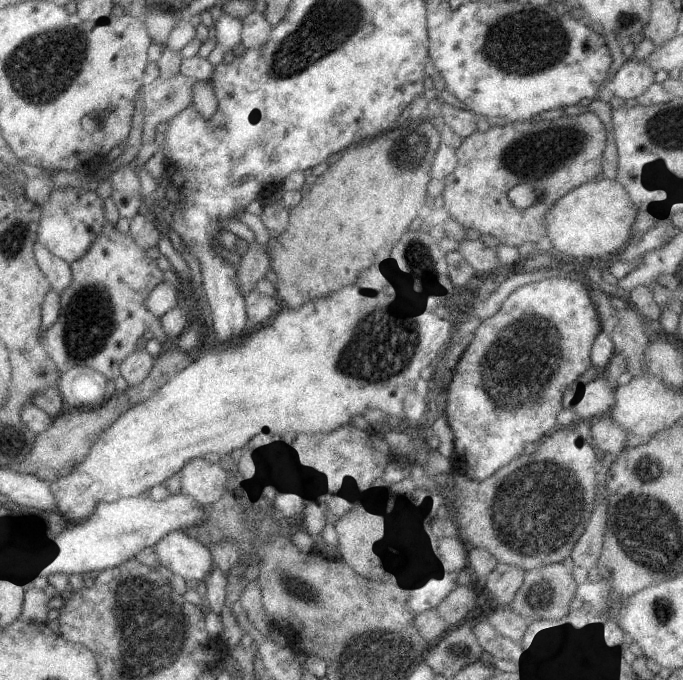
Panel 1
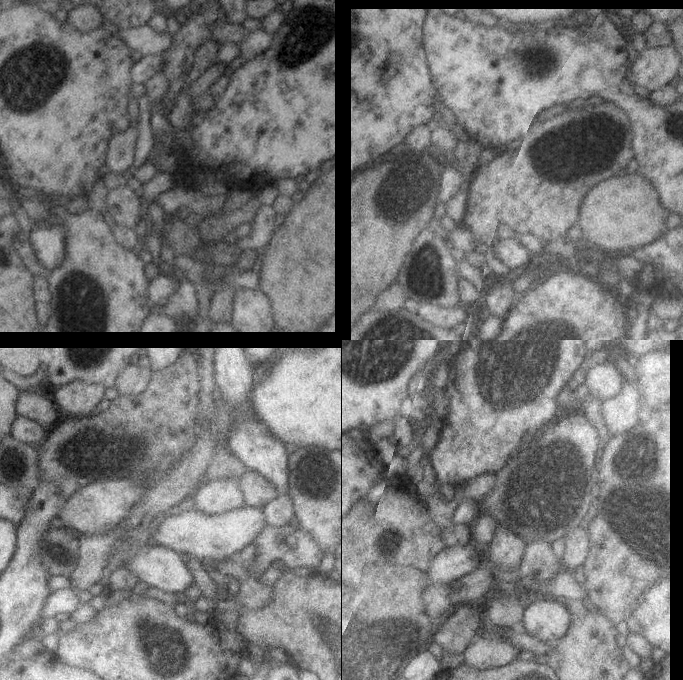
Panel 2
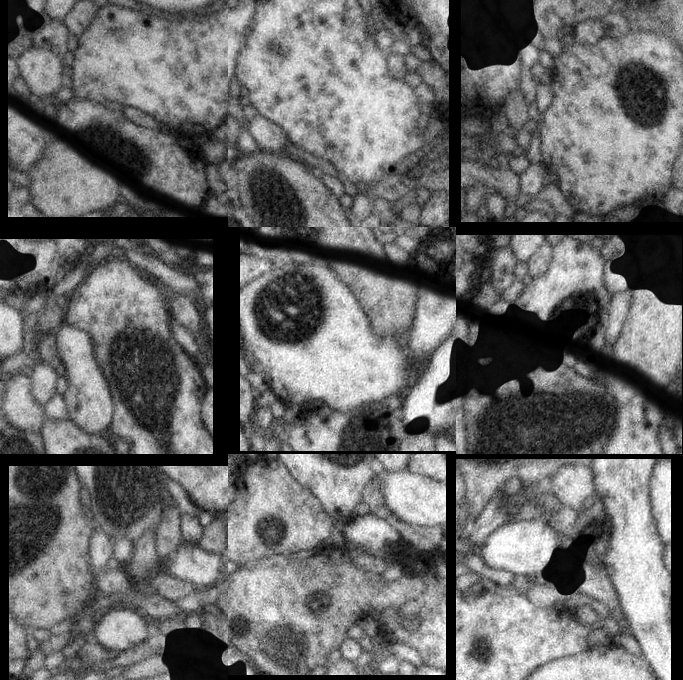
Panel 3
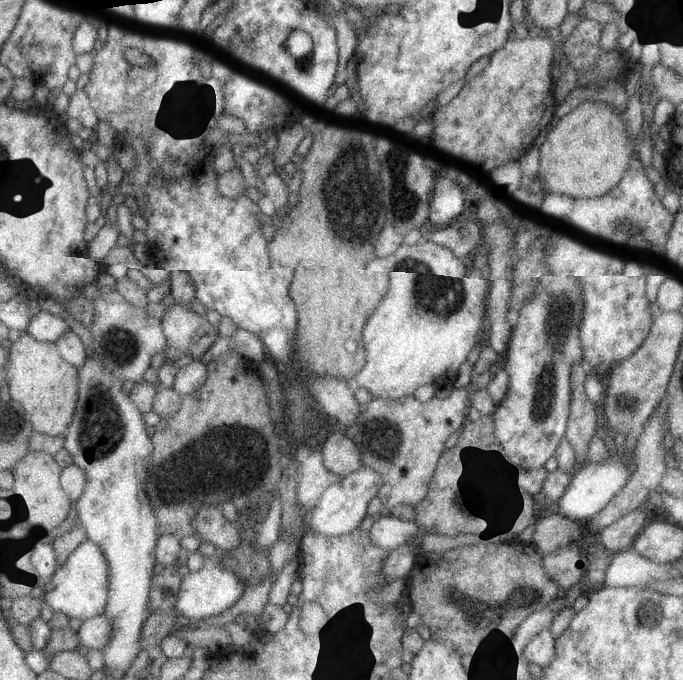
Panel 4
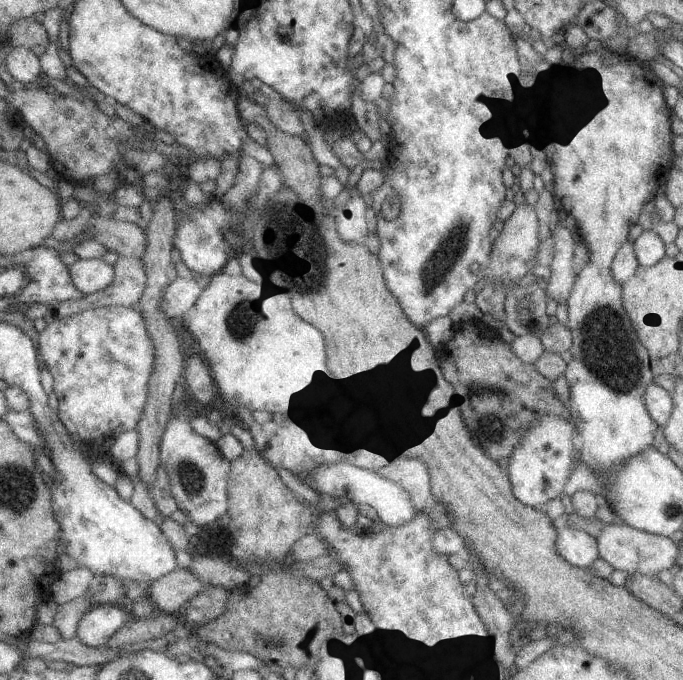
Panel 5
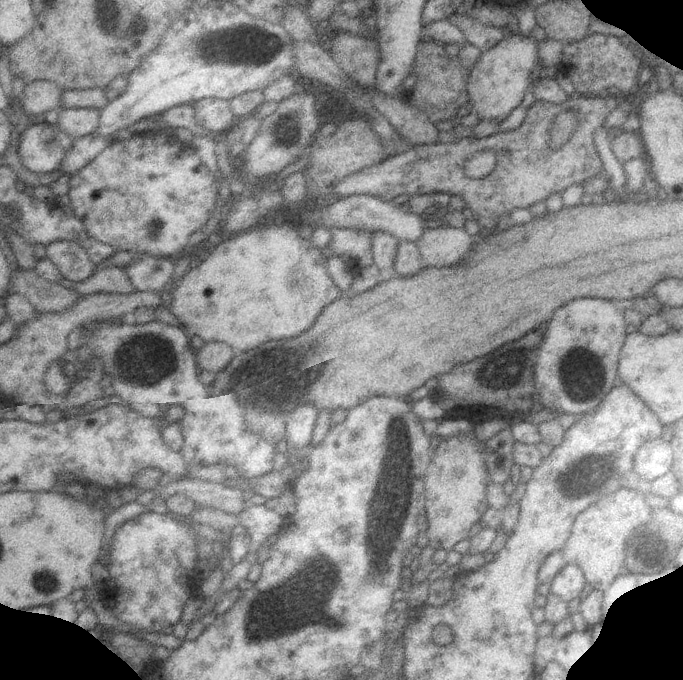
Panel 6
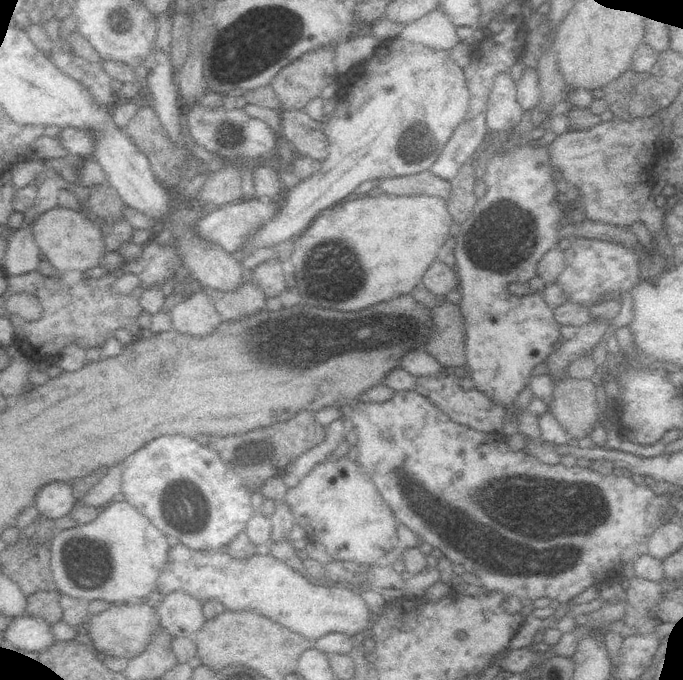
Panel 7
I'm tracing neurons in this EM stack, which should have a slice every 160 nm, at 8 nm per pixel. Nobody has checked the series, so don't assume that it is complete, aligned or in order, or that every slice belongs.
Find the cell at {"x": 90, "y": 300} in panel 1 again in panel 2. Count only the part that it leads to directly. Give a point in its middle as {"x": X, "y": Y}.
{"x": 99, "y": 297}

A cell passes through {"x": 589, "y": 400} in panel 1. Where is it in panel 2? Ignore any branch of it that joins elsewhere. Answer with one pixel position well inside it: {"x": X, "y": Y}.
{"x": 604, "y": 381}

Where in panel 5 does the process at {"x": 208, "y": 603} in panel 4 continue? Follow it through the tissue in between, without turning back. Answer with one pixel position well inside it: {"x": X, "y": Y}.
{"x": 581, "y": 549}

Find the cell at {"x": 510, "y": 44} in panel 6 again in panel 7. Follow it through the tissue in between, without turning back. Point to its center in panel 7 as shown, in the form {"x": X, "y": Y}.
{"x": 72, "y": 244}

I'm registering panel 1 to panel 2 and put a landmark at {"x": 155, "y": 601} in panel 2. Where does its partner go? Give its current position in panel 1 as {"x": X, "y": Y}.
{"x": 161, "y": 581}

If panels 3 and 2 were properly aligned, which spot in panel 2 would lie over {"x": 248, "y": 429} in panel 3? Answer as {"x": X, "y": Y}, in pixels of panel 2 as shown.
{"x": 440, "y": 432}

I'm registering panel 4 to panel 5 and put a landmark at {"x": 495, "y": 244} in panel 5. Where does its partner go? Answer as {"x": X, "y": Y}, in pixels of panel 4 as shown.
{"x": 184, "y": 279}

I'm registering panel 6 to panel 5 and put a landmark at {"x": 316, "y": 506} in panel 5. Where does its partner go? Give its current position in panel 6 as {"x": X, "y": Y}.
{"x": 398, "y": 190}

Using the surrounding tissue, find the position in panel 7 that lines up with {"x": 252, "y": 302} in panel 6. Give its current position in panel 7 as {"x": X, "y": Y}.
{"x": 376, "y": 261}

